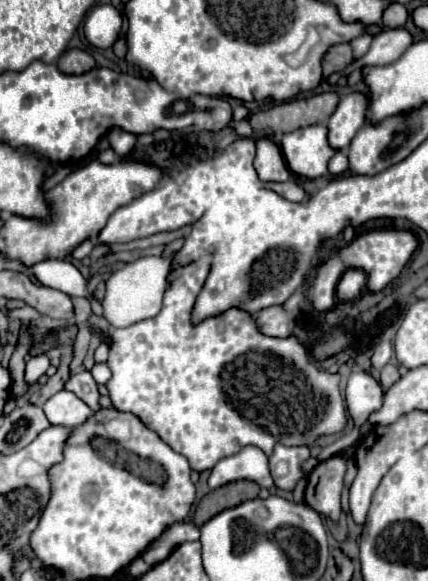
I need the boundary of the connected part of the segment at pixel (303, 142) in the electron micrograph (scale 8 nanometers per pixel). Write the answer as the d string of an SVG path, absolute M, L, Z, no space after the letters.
M324 123L308 125L286 133L280 141L288 167L302 177L316 179L328 175L328 161L338 149L328 143L328 127Z

